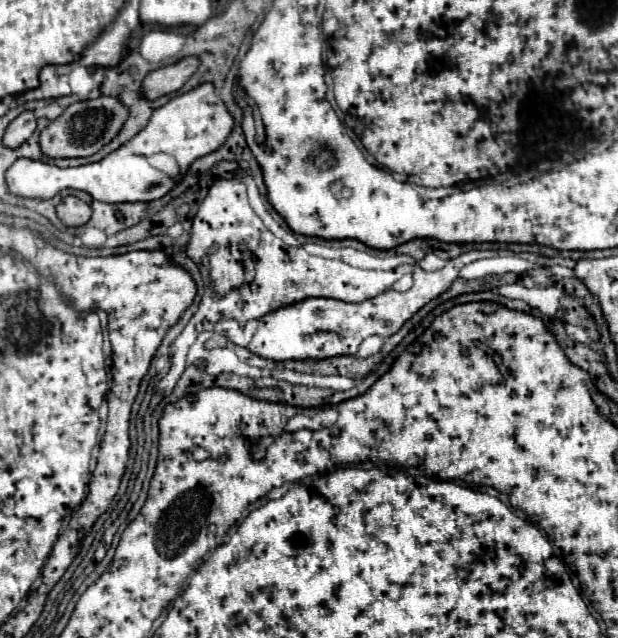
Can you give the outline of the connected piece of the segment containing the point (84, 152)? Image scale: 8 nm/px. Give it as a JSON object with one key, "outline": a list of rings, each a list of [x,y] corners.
{"outline":[[[98,96],[94,100],[84,100],[68,106],[62,116],[58,116],[42,134],[40,146],[42,152],[50,158],[76,158],[76,156],[92,156],[102,146],[112,142],[116,134],[122,130],[128,118],[128,110],[114,96]]]}

